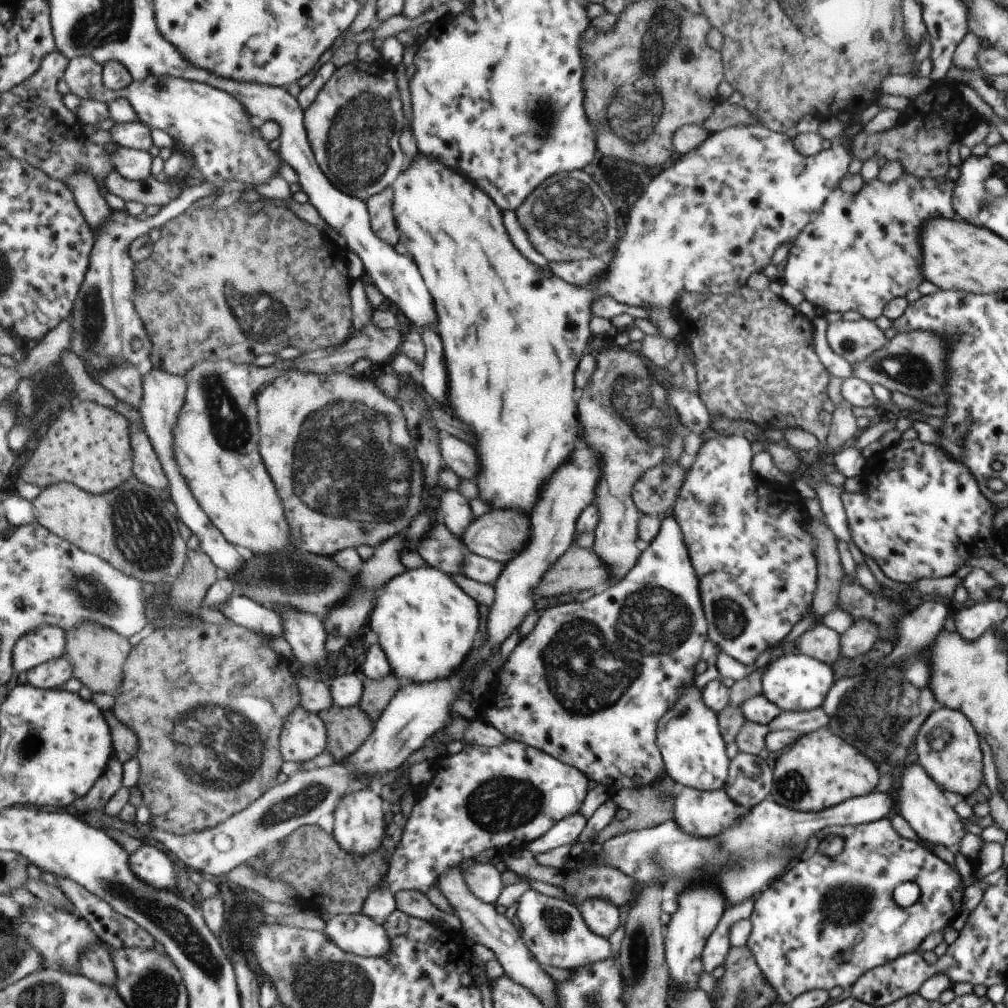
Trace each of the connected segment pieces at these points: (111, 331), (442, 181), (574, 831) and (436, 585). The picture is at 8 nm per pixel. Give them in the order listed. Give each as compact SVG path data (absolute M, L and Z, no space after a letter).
M206 180L198 186L187 187L173 202L162 207L157 216L131 216L128 212L109 214L111 218L96 233L89 271L71 316L73 318L71 350L81 358L85 367L91 364L95 370L101 372L107 370L109 366L119 366L123 362L129 366L136 366L147 359L150 360L154 342L133 304L137 286L133 276L136 261L130 255L130 247L137 238L149 234L155 228L162 229L199 200L219 192L221 185Z
M417 156L411 160L409 168L400 172L395 182L392 183L391 190L395 199L392 201L393 216L396 217L397 232L401 235L401 241L405 246L407 254L412 257L417 266L421 268L420 275L425 272L424 284L429 292L433 292L432 300L436 308L437 328L443 348L443 358L445 358L445 372L447 372L447 389L449 394L449 407L452 414L457 416L463 424L469 426L471 436L473 436L473 450L479 456L479 472L475 476L475 486L477 486L477 498L487 500L487 504L492 510L519 510L530 515L531 508L535 506L539 498L541 486L549 480L549 476L559 468L571 454L571 450L577 444L577 418L575 418L575 400L573 400L573 372L581 356L585 353L585 346L589 340L589 330L587 322L591 318L591 304L593 304L593 284L587 286L573 286L568 281L561 280L551 271L543 270L539 266L529 264L511 244L503 222L501 222L501 212L493 204L492 198L479 190L477 186L470 183L463 174L439 164L435 158L427 156Z
M570 814L563 820L559 820L557 824L553 824L539 839L533 840L527 849L532 855L536 855L541 854L541 852L547 852L551 848L557 848L557 846L571 844L573 840L577 839L585 823L586 819L581 814Z
M429 566L405 569L403 574L388 580L375 596L367 623L377 634L377 642L385 653L392 674L404 683L423 684L433 678L449 676L457 672L468 659L475 647L477 626L479 624L478 604L467 596L449 578L448 574Z

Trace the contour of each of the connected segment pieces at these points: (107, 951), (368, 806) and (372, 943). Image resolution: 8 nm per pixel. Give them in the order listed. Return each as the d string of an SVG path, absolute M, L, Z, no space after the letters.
M99 942L85 950L81 956L80 973L99 984L114 986L117 980L116 966L111 949Z
M363 787L359 790L349 791L341 798L334 814L333 835L341 848L355 858L361 858L369 852L375 852L379 846L381 836L385 838L385 814L381 812L381 797L375 788Z
M341 914L325 923L325 934L345 952L361 957L375 957L389 949L385 929L364 914Z

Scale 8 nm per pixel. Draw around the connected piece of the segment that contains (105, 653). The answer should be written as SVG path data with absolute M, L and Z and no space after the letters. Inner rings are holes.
M83 622L80 628L73 628L67 632L67 649L65 656L72 661L74 678L78 679L91 692L103 692L113 695L115 690L123 684L125 678L125 664L134 646L131 646L128 638L115 632L113 628L107 628L103 624L95 622Z

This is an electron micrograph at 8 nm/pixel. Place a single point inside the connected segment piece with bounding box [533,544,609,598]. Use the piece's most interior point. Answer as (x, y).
(584, 567)

